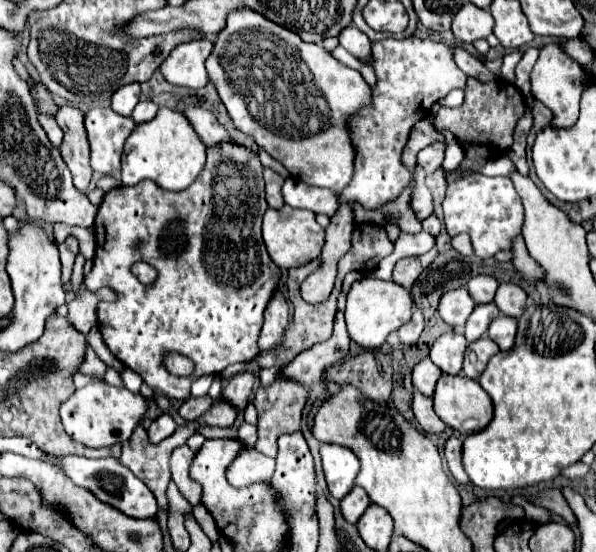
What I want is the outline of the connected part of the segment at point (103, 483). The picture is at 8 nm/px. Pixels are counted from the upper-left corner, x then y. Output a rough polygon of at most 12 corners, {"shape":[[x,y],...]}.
{"shape":[[63,456],[77,486],[131,518],[153,518],[153,492],[115,458]]}

